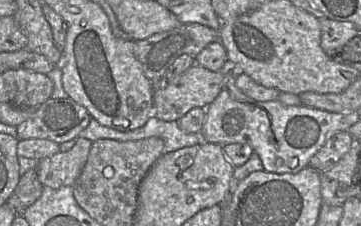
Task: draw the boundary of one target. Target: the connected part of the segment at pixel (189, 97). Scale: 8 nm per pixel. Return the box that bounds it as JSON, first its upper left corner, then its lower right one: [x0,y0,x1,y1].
[153,63,224,121]

